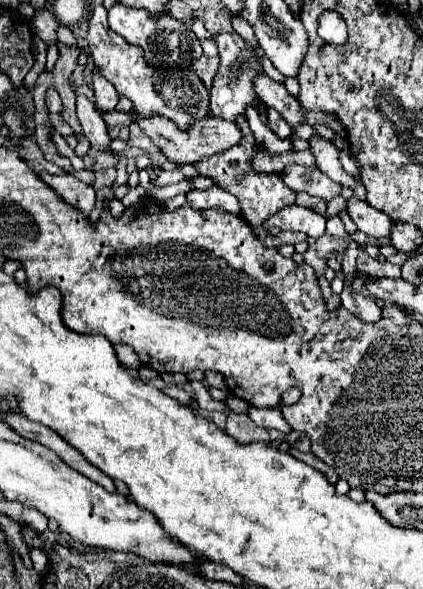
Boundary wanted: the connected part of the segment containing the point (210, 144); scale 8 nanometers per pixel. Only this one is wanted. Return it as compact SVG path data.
M159 116L137 118L137 124L147 132L147 136L163 150L163 154L173 164L193 164L193 162L199 162L201 158L221 154L223 150L229 150L231 146L237 146L241 142L239 126L235 126L235 122L227 122L227 120L221 120L215 116L195 122L195 126L191 126L191 130L187 130L187 132L179 130L171 120L159 118Z

